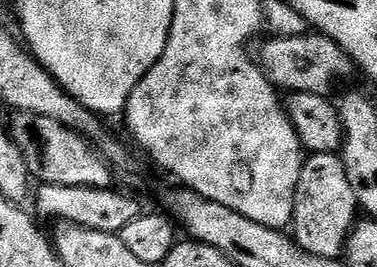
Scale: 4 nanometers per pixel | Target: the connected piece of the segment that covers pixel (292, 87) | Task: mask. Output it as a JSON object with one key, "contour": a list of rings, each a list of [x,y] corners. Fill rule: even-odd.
{"contour":[[[309,31],[302,37],[274,37],[268,41],[261,40],[258,64],[263,73],[270,78],[273,85],[289,94],[309,93],[328,97],[331,89],[339,81],[348,81],[354,74],[354,66],[350,55],[334,43],[334,39],[325,37],[323,33]],[[264,41],[264,42],[263,42]]]}

